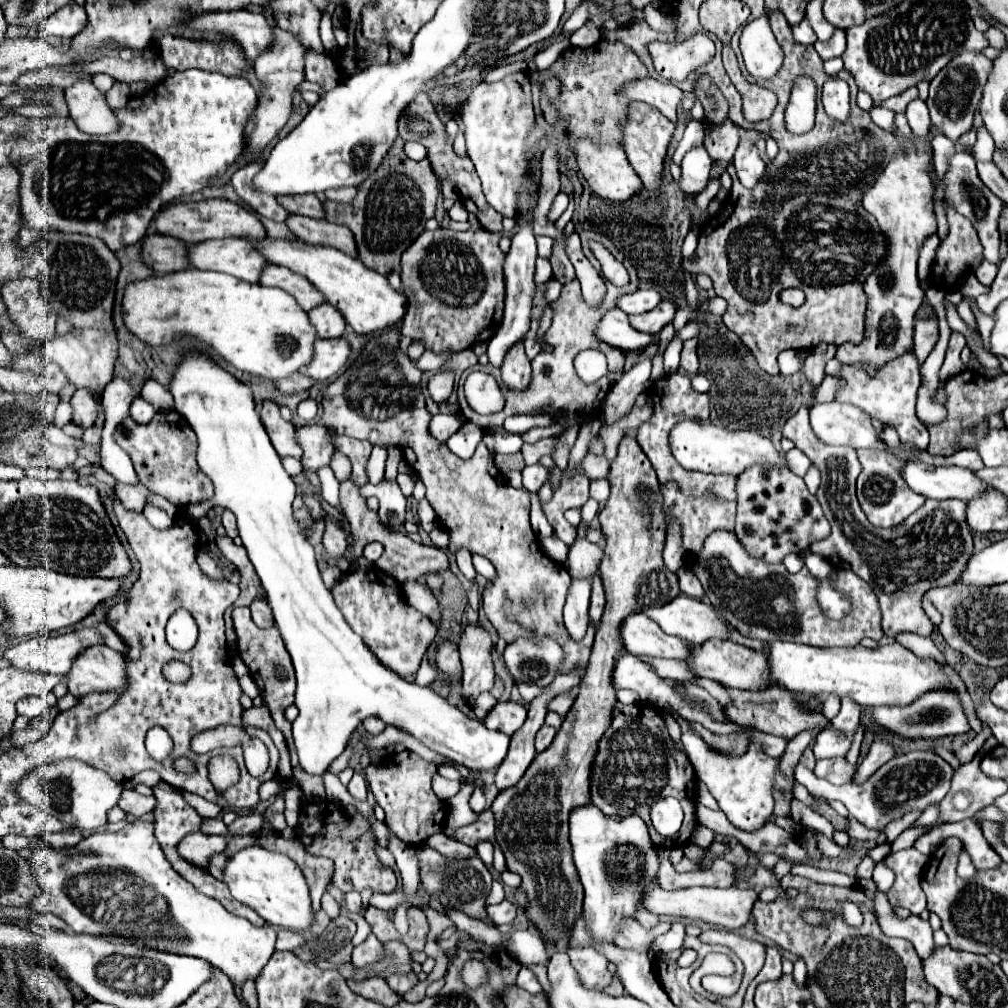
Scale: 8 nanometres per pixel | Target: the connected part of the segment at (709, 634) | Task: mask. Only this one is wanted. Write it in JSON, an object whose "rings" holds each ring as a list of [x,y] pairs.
{"rings":[[[678,595],[664,607],[644,611],[666,633],[678,635],[694,645],[702,645],[708,639],[730,639],[732,629],[716,615],[714,607],[688,595]]]}

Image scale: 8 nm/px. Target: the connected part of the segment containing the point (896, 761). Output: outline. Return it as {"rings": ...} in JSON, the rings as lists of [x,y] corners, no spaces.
{"rings":[[[910,751],[904,755],[898,755],[884,763],[866,783],[848,783],[848,785],[832,785],[824,779],[818,779],[810,769],[806,769],[802,763],[794,769],[794,779],[802,783],[812,795],[822,795],[824,799],[840,799],[850,817],[860,821],[868,829],[882,831],[890,821],[904,817],[910,811],[924,811],[930,805],[936,805],[944,799],[944,795],[950,791],[950,779],[954,769],[936,753],[932,751]]]}

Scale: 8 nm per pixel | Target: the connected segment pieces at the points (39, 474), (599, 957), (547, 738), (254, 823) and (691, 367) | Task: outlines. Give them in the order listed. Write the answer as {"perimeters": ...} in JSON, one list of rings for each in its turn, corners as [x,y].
{"perimeters":[[[[28,467],[28,469],[26,469],[26,475],[46,481],[46,479],[56,479],[56,477],[58,477],[58,471],[50,469],[50,467]]],[[[592,947],[572,949],[572,951],[568,951],[568,955],[570,955],[570,963],[578,971],[578,979],[584,987],[604,991],[612,983],[614,973],[608,971],[608,959],[602,953],[598,953],[596,949],[592,949]]],[[[544,725],[544,727],[536,733],[536,751],[538,751],[538,753],[542,753],[546,747],[550,747],[550,743],[552,743],[554,735],[556,735],[556,729],[554,729],[554,727]]],[[[260,813],[242,815],[242,817],[238,817],[238,819],[236,819],[236,823],[230,827],[230,833],[236,833],[236,835],[254,833],[254,831],[262,829],[262,821],[264,821],[264,815],[260,815]]],[[[692,337],[692,339],[684,341],[680,367],[682,367],[690,377],[698,373],[698,355],[696,355],[696,349],[698,349],[698,337]]]]}

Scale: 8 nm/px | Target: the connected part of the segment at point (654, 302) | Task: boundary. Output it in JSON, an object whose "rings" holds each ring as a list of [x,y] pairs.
{"rings":[[[638,289],[634,293],[622,295],[618,299],[618,309],[622,309],[628,315],[638,315],[638,313],[652,311],[654,307],[658,307],[660,301],[662,301],[662,297],[660,297],[660,293],[656,289],[646,289],[646,291]]]}

